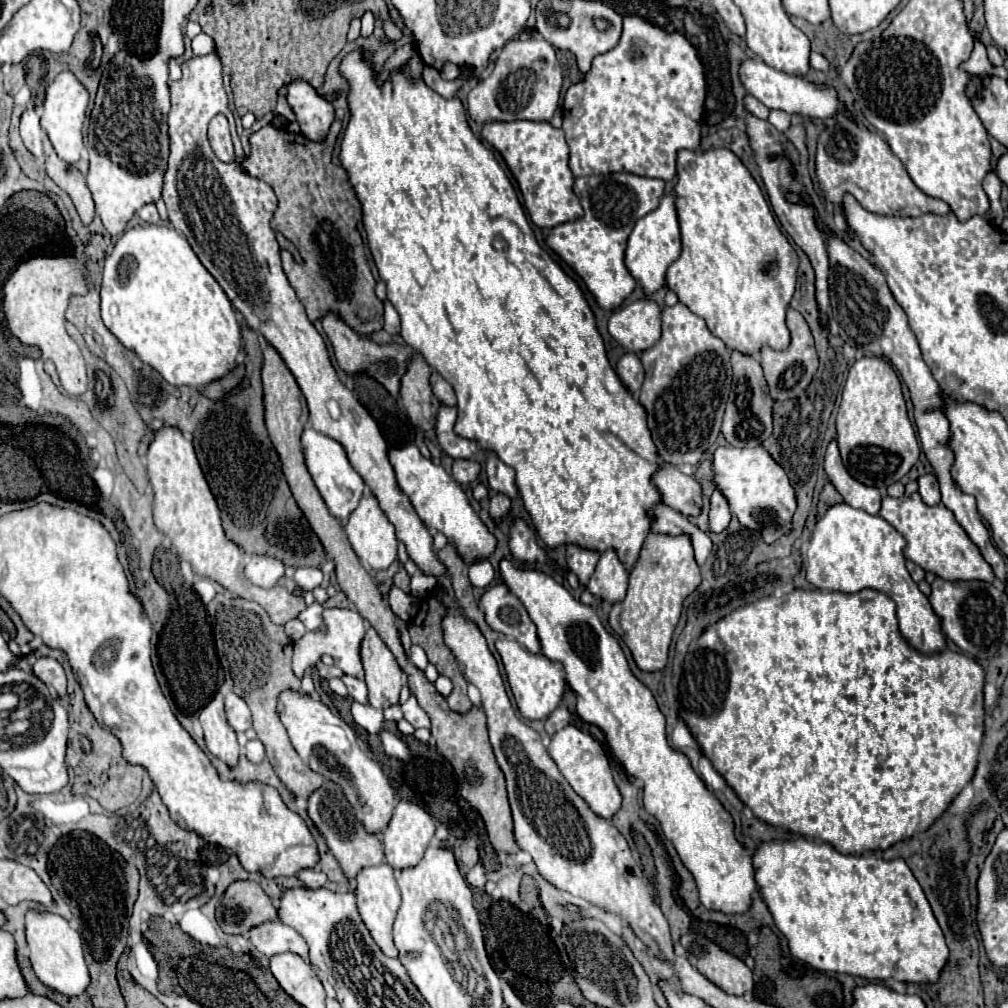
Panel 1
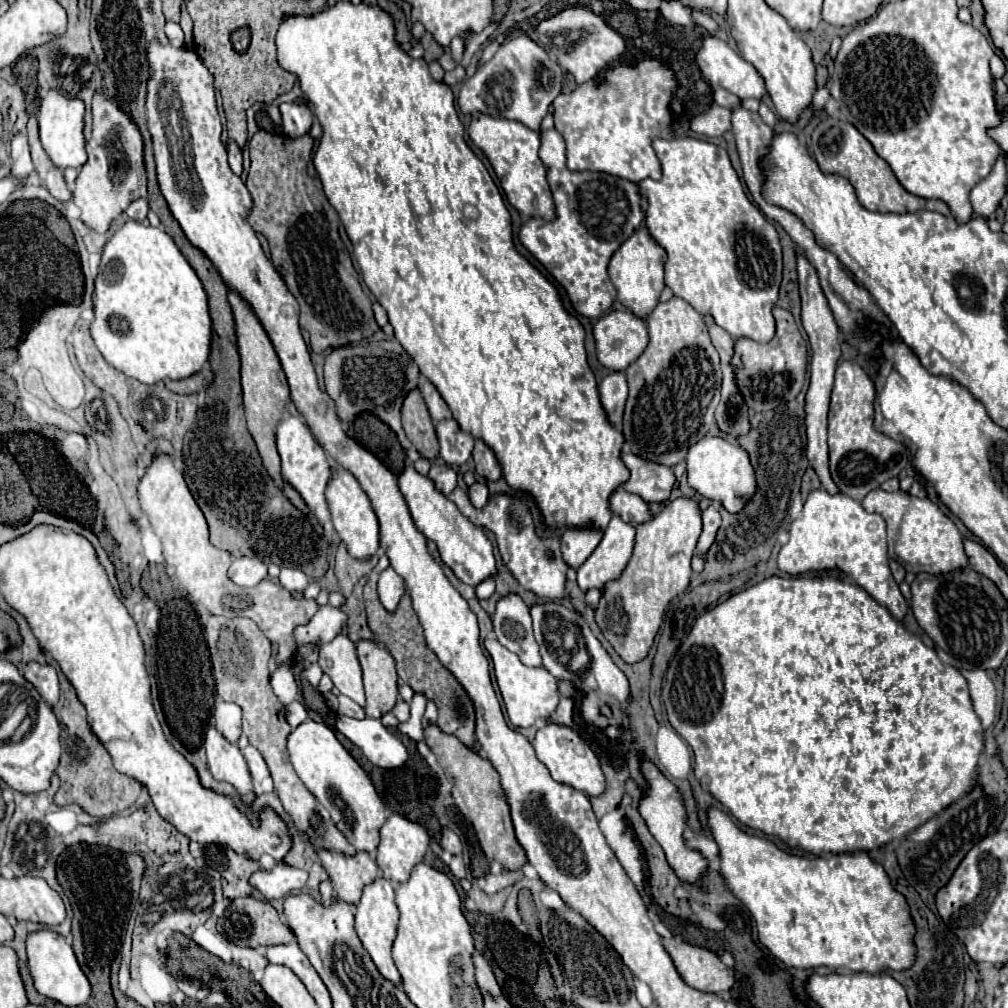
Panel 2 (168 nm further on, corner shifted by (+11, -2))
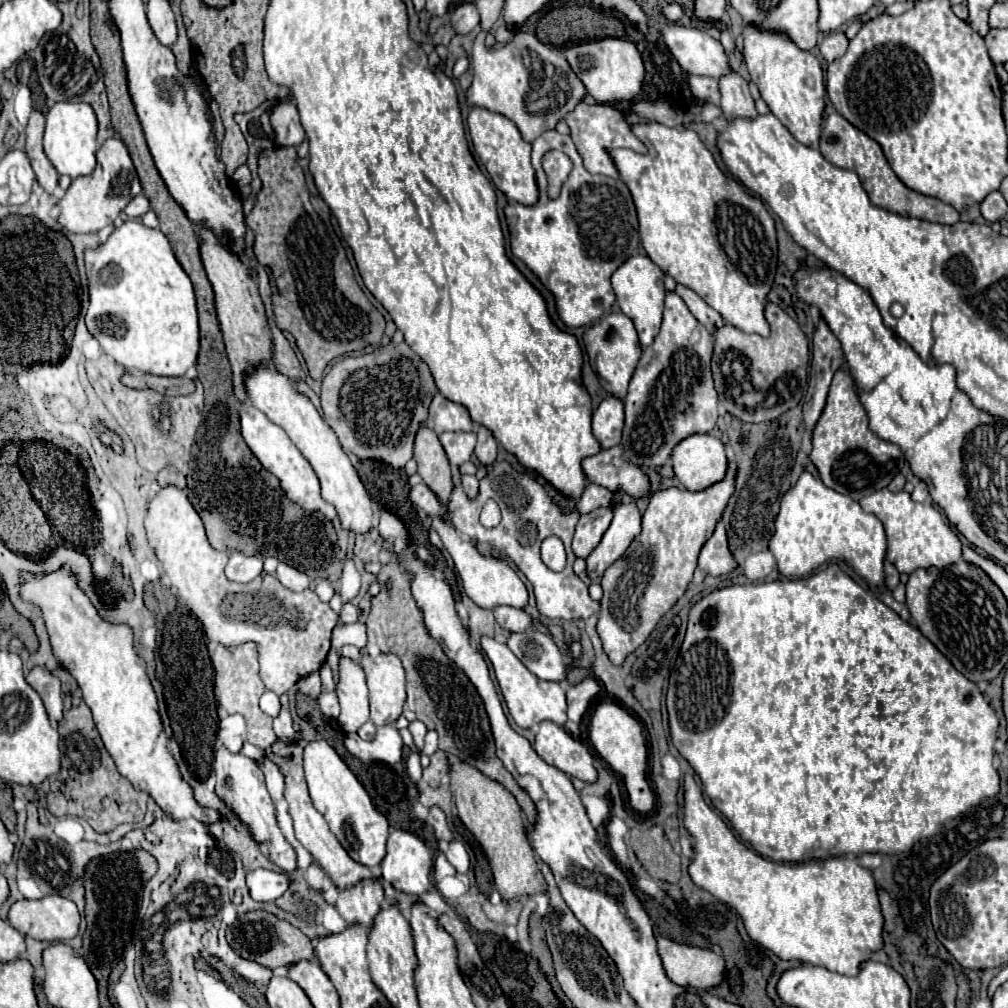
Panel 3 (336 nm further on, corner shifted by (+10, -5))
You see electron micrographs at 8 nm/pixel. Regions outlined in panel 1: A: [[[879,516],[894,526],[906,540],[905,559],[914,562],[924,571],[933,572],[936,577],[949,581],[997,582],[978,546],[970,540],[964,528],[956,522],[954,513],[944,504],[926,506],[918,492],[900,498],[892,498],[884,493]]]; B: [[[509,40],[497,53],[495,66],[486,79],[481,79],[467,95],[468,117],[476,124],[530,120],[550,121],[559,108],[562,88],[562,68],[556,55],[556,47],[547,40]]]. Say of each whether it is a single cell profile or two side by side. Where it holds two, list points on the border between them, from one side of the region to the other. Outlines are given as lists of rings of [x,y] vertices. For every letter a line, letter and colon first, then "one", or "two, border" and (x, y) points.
A: one
B: one

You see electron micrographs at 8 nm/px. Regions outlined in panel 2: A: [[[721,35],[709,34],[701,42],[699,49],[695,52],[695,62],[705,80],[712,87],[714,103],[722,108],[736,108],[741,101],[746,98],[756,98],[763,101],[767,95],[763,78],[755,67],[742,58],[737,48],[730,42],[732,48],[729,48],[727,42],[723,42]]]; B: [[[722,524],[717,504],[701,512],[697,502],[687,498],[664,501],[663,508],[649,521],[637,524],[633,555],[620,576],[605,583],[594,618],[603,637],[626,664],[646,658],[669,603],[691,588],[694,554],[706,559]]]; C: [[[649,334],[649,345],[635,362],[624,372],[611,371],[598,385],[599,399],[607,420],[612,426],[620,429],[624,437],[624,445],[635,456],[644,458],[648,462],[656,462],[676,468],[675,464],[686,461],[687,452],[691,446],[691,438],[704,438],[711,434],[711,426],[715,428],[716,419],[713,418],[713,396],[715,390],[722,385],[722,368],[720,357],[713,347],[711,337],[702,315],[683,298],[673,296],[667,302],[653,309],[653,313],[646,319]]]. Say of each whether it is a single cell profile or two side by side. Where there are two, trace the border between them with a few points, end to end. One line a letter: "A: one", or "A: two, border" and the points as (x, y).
A: two, border (712, 89), (724, 87), (731, 91), (740, 101)
B: two, border (702, 512), (700, 514), (702, 527), (695, 546), (695, 553)
C: two, border (624, 372), (627, 396), (620, 428)

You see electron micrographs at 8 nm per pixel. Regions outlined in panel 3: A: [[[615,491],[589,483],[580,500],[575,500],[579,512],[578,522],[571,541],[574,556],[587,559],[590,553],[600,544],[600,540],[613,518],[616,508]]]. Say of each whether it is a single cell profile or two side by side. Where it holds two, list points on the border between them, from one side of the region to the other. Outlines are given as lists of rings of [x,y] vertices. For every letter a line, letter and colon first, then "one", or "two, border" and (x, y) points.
A: two, border (613, 509), (600, 506), (579, 514)

